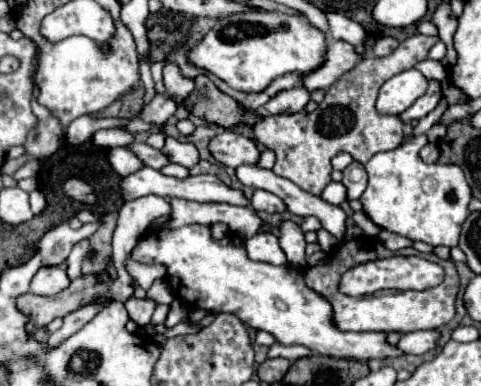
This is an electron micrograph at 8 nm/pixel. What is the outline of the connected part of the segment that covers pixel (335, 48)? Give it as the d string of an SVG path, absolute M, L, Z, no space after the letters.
M342 40L330 42L328 52L324 52L324 64L320 64L320 68L312 72L312 76L304 76L302 86L308 92L314 92L318 88L328 90L332 82L336 82L342 74L352 70L362 58L364 56L358 56L348 42L342 42Z

